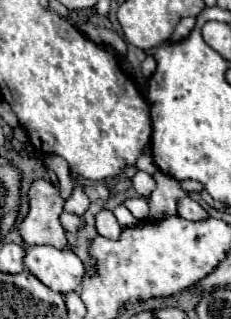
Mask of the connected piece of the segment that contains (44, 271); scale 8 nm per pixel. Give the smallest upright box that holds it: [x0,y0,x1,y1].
[23,247,85,291]

